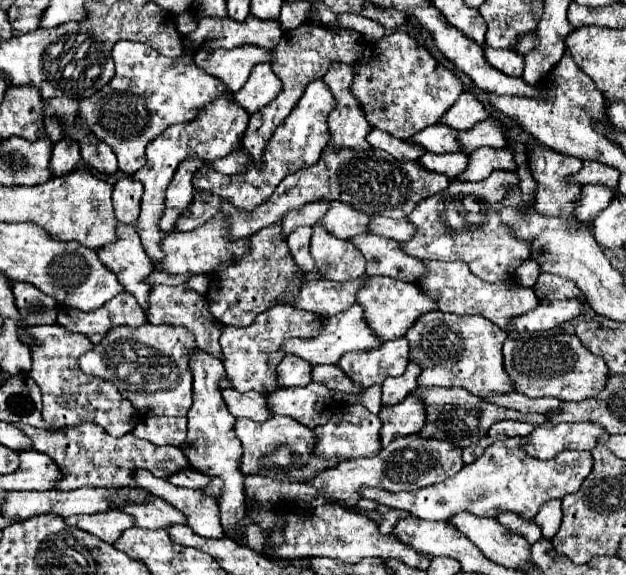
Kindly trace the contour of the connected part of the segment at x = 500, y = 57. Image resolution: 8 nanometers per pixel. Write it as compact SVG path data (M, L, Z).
M487 48L485 58L493 68L501 70L507 76L521 76L523 74L525 58L517 50L493 50L493 48Z

